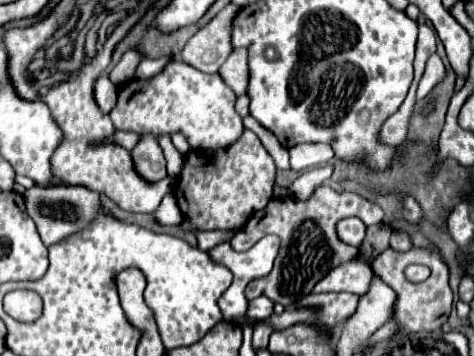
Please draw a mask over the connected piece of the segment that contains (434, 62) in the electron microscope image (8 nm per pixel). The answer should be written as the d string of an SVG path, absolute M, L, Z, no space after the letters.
M432 54L426 62L426 68L424 68L424 74L418 82L418 90L416 90L416 98L422 98L422 92L430 92L438 80L442 80L444 76L444 64L440 60L438 54Z

